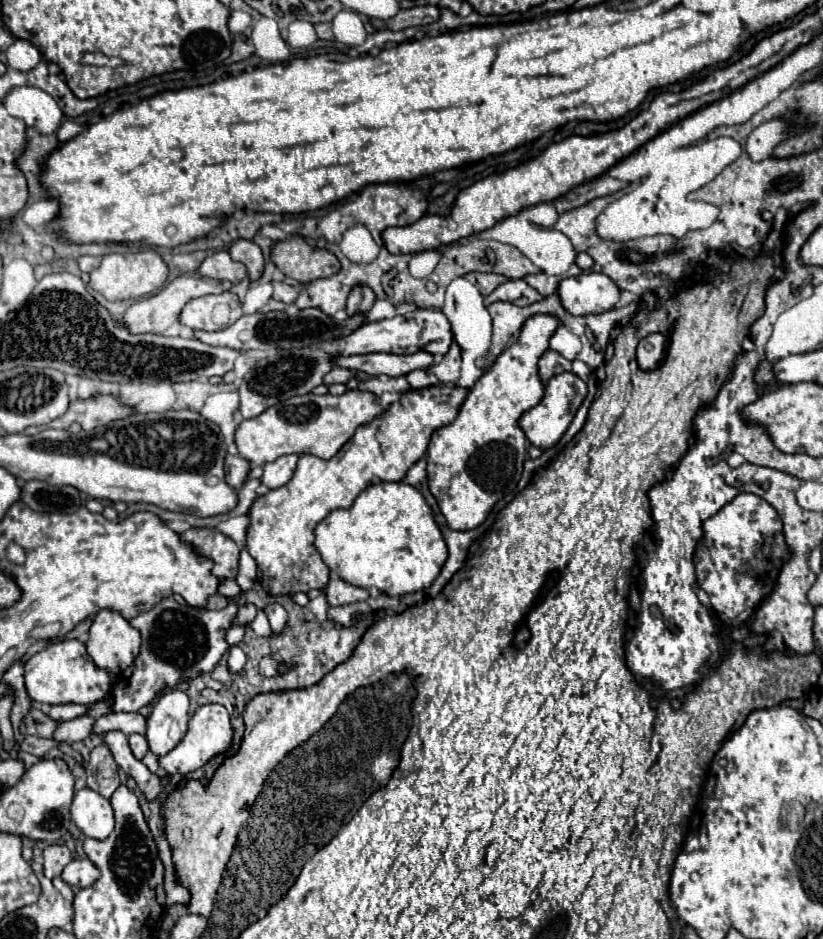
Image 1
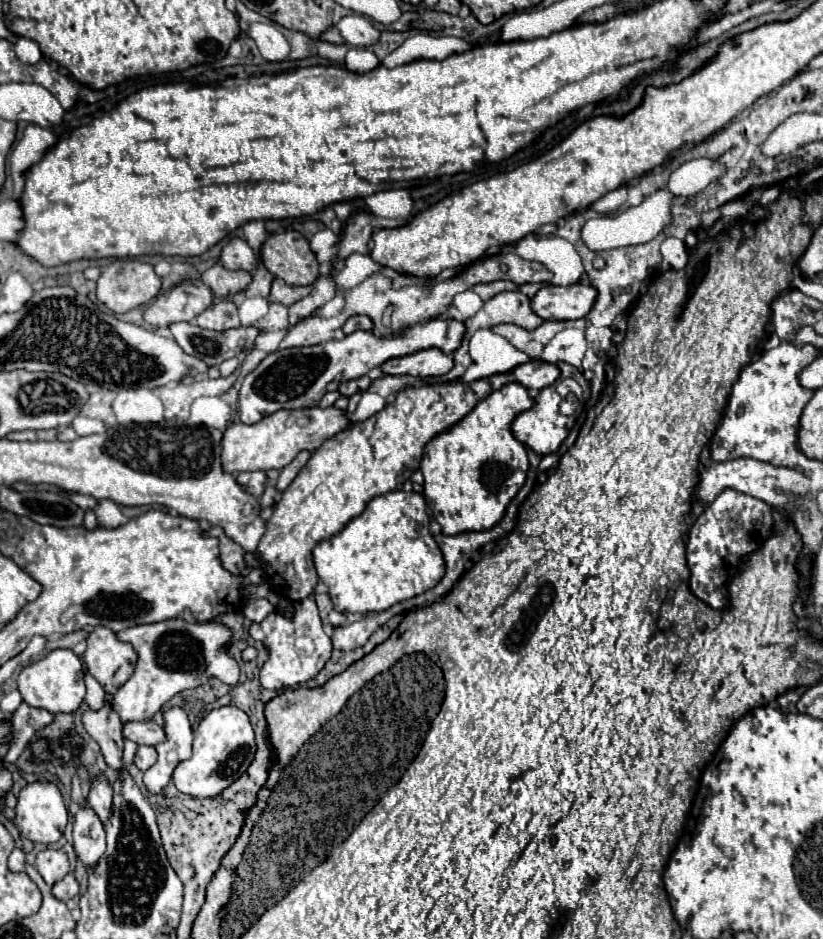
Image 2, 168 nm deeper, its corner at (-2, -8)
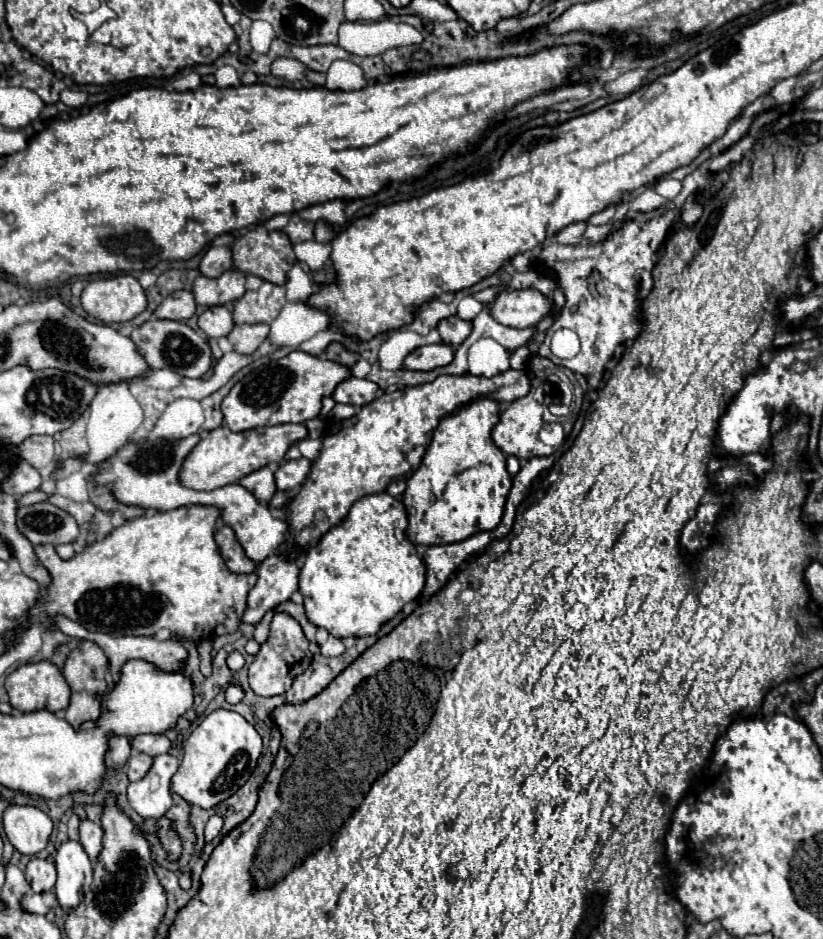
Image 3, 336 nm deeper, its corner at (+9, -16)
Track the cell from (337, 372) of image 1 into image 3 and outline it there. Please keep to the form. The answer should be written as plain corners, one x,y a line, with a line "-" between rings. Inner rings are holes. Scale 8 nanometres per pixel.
352,376
336,386
332,398
336,402
344,402
344,404
352,404
356,408
362,408
364,404
370,404
378,396
378,390
380,388
374,382

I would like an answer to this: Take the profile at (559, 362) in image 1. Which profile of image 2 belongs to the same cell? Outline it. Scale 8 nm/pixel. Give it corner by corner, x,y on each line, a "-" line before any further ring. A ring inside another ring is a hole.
531,360
515,370
475,382
445,382
425,384
419,388
405,388
395,394
387,406
371,418
351,424
351,428
325,440
319,450
313,452
307,468
295,478
295,482
283,492
277,508
267,522
267,534
259,544
261,562
267,574
269,586
287,600
299,602
313,594
319,582
311,550
317,542
329,540
339,534
349,520
359,516
367,506
367,500
385,492
397,490
405,480
419,470
423,448
427,440
457,424
483,396
499,390
509,382
519,382
531,394
551,386
559,378
559,368
543,360

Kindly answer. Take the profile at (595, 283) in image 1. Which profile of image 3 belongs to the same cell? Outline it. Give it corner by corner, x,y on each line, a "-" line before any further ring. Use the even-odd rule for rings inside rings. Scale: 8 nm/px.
508,290
502,292
492,304
492,316
512,328
534,328
544,318
556,322
560,318
560,308
552,296
530,290

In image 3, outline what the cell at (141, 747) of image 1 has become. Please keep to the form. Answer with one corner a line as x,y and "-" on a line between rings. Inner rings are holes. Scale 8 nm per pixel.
134,752
132,756
130,756
130,760
128,760
128,778
130,778
130,782
136,782
136,780
140,780
148,770
150,770
150,766
152,766
152,758
148,756
148,754
142,754
142,752

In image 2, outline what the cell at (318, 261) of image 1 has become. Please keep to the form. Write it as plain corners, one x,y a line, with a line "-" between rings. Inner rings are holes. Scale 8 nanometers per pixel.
297,230
269,234
259,254
265,268
287,284
307,286
319,276
319,262
311,252
307,238

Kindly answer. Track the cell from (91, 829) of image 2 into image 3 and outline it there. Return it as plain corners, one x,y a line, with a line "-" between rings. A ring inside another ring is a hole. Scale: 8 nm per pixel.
66,840
58,848
54,864
58,870
56,898
60,906
70,912
78,906
84,896
82,892
86,892
92,884
92,862
78,840

